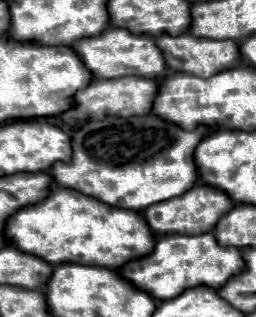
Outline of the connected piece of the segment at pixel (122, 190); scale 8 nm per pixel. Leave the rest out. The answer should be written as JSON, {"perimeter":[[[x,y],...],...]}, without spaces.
{"perimeter":[[[151,113],[131,119],[91,119],[73,135],[71,163],[55,163],[51,175],[61,187],[81,191],[107,205],[143,211],[153,203],[183,195],[199,183],[193,153],[209,133],[207,127],[187,131],[175,123],[163,123]]]}

